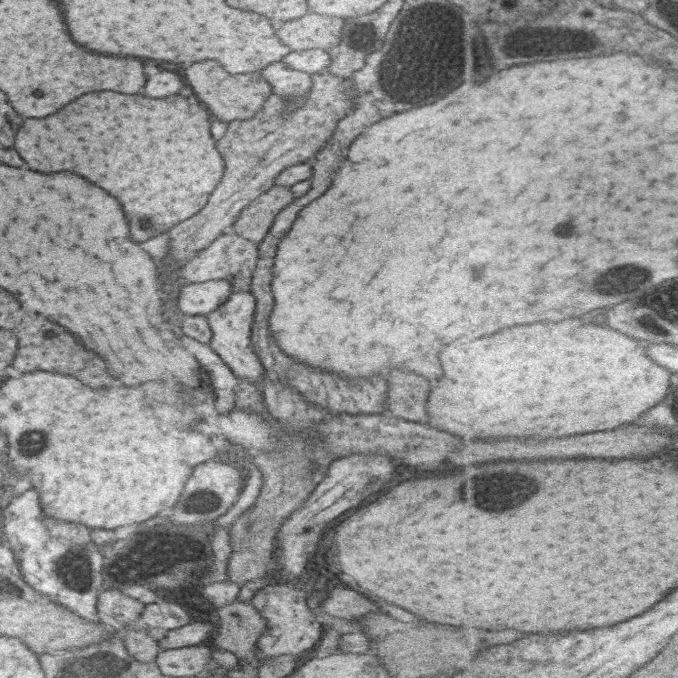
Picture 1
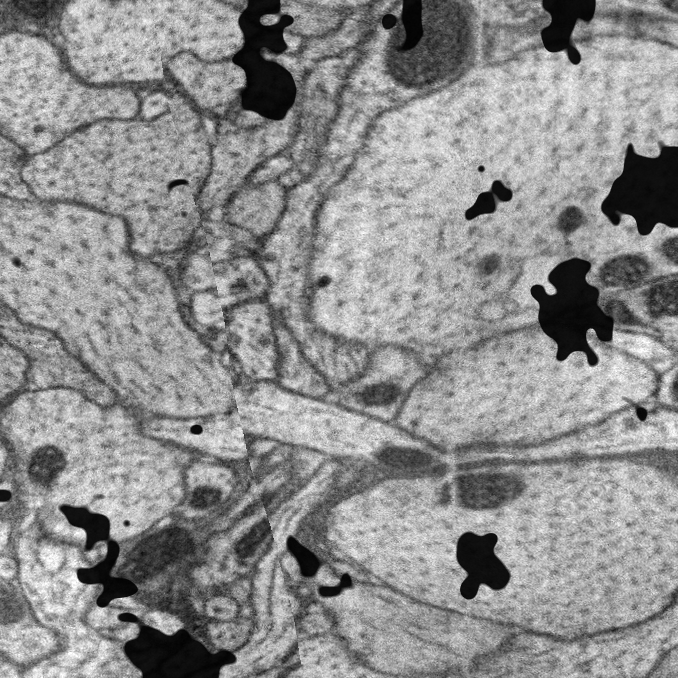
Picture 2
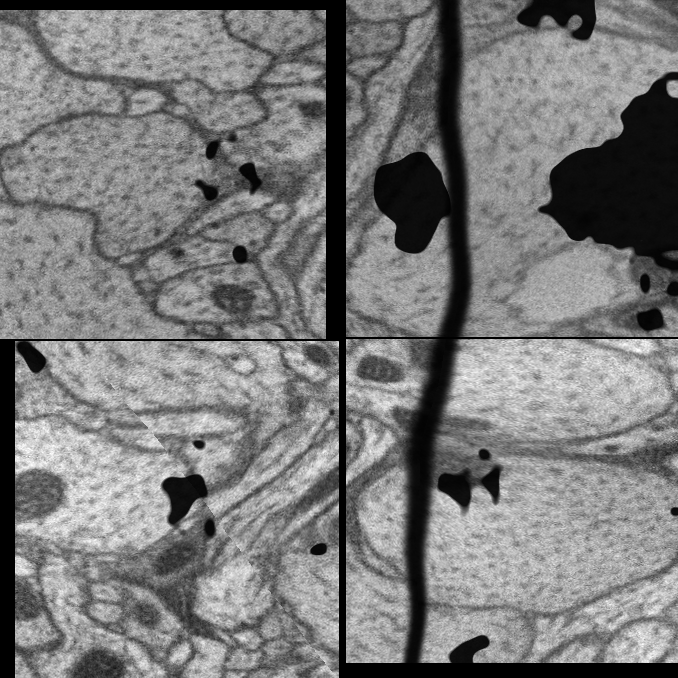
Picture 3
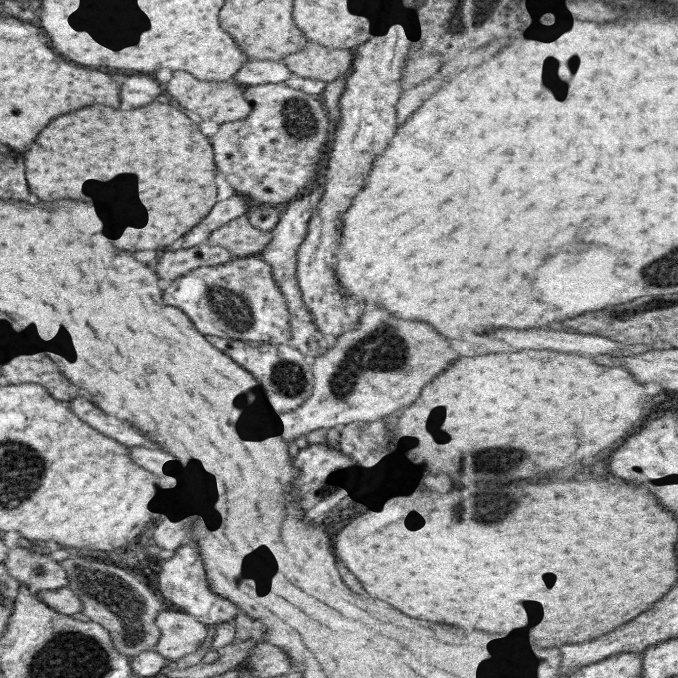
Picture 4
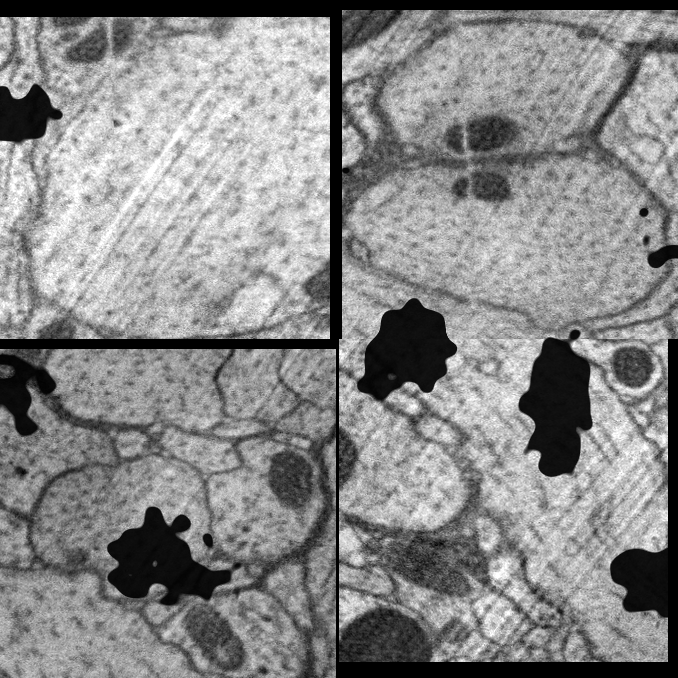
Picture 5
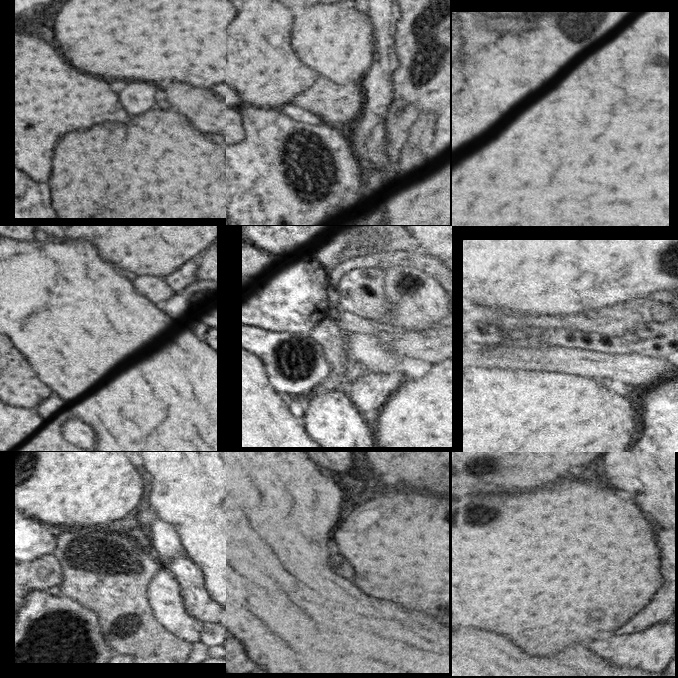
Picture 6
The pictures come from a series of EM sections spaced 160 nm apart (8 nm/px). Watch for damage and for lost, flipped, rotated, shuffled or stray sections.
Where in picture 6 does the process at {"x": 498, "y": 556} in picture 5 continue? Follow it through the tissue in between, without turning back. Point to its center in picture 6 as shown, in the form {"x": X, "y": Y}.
{"x": 199, "y": 604}

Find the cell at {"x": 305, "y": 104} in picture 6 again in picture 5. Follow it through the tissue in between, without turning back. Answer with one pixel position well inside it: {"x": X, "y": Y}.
{"x": 316, "y": 425}

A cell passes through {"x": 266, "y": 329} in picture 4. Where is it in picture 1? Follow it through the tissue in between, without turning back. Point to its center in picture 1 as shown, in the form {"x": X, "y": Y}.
{"x": 201, "y": 299}

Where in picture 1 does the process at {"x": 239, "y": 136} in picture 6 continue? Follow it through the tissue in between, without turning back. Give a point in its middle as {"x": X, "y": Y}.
{"x": 238, "y": 97}

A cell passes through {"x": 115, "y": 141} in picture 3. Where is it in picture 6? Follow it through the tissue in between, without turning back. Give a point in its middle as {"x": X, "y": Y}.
{"x": 192, "y": 205}

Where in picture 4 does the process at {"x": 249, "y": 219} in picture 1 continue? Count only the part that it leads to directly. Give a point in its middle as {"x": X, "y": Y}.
{"x": 238, "y": 236}

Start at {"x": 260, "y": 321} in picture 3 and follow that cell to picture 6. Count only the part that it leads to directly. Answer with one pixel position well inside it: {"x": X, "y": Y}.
{"x": 294, "y": 361}

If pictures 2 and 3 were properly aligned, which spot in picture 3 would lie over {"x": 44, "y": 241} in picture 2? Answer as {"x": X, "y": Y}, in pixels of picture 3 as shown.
{"x": 14, "y": 236}

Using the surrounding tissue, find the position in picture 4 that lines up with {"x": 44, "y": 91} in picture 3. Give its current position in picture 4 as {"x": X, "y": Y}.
{"x": 54, "y": 77}

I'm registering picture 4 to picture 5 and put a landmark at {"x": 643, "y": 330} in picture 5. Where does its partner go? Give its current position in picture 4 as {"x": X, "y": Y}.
{"x": 634, "y": 654}

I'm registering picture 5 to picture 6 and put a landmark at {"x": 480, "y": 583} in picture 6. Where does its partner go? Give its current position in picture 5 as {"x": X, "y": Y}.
{"x": 491, "y": 263}

